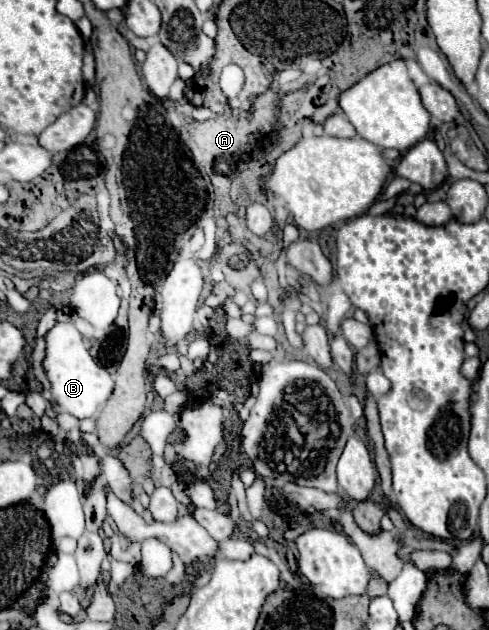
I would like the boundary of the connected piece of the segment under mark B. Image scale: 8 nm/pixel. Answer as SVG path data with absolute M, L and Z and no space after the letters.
M55 322L55 326L47 330L43 338L45 338L43 370L47 374L47 380L51 382L51 394L55 404L79 420L97 416L97 410L107 402L107 396L111 396L113 392L111 374L91 358L79 330L73 324Z

